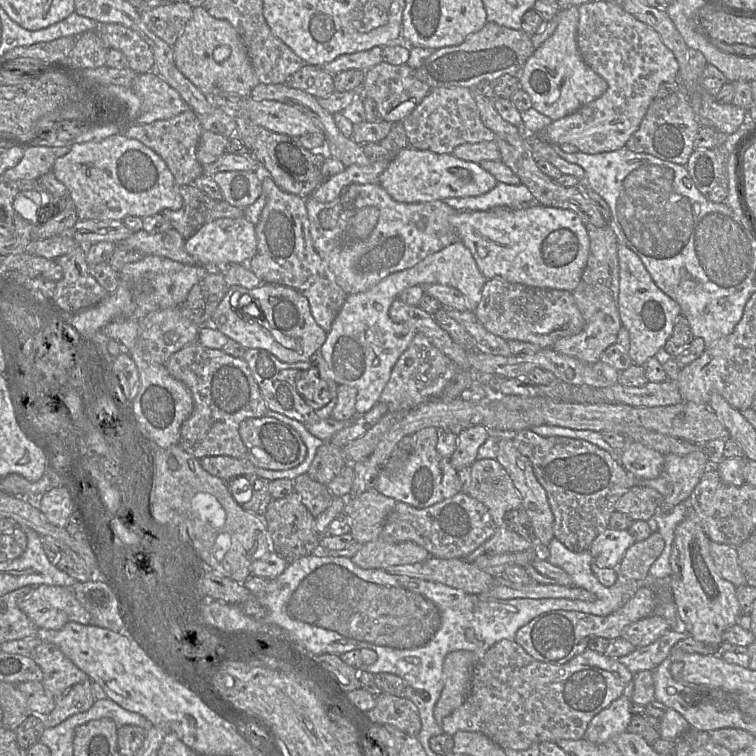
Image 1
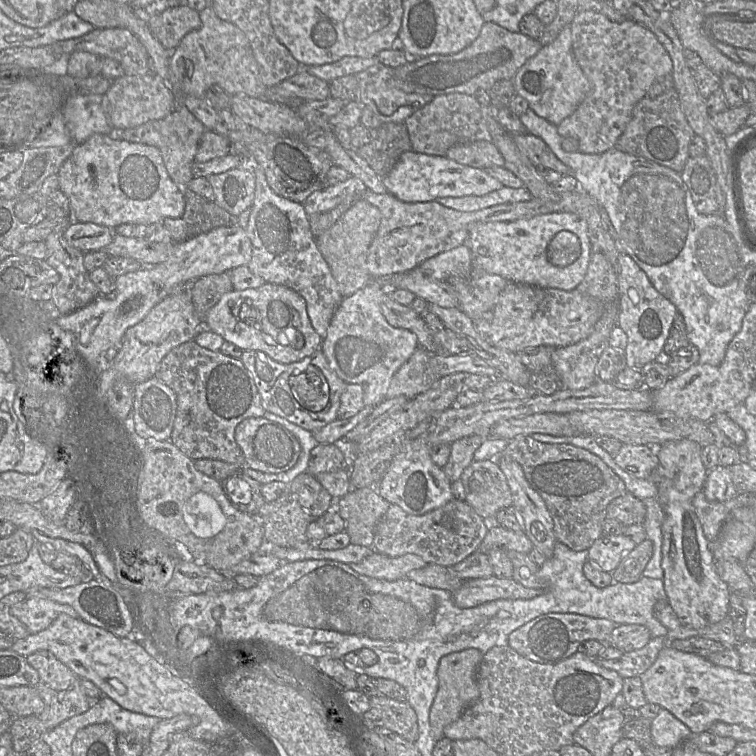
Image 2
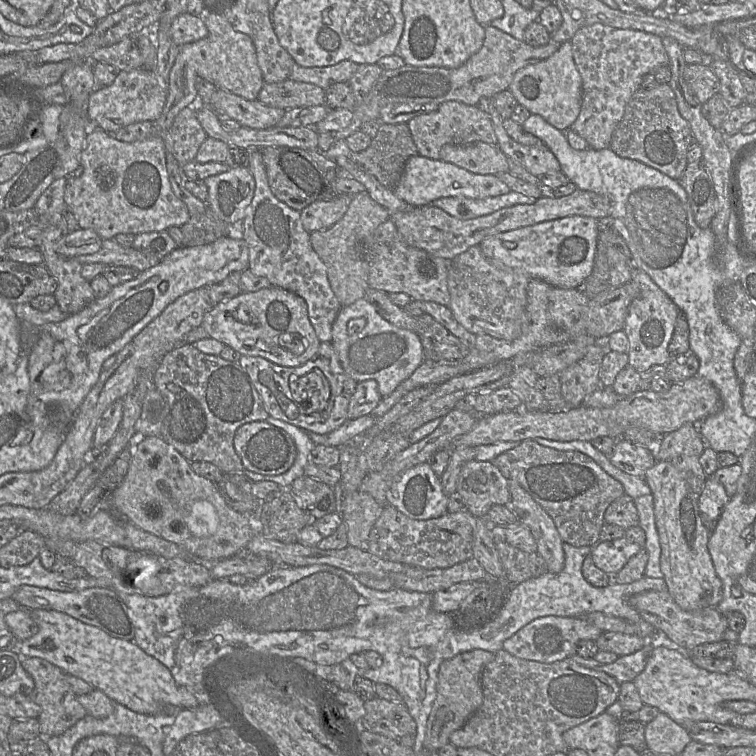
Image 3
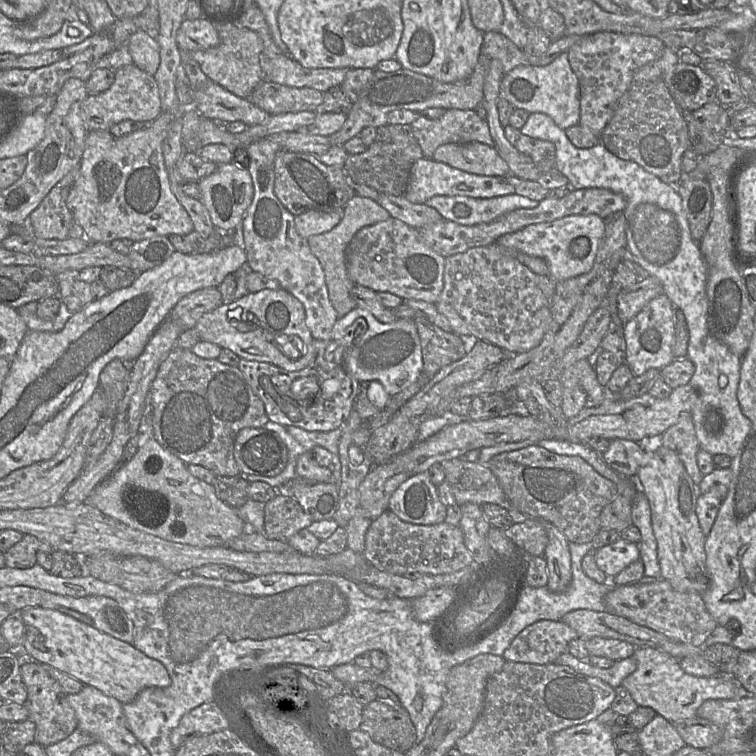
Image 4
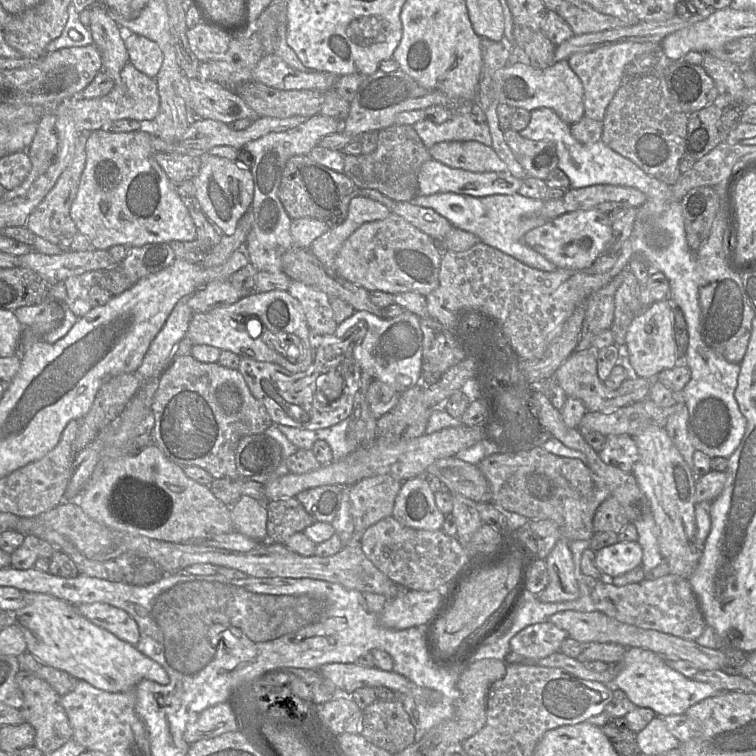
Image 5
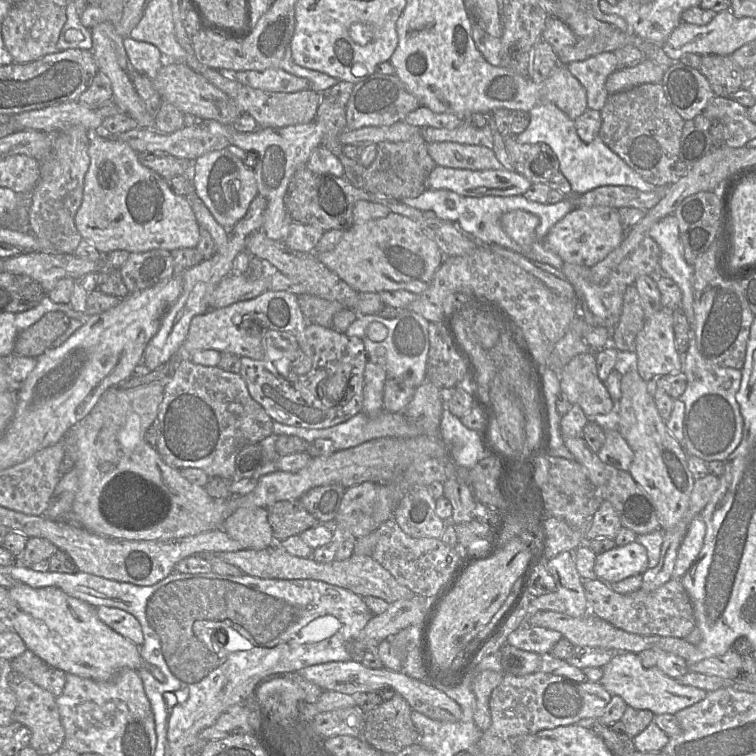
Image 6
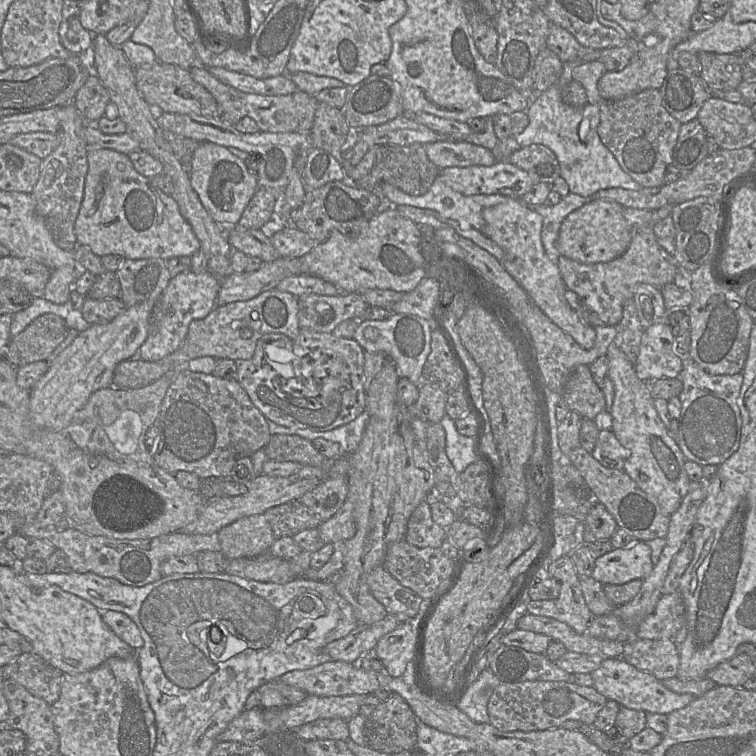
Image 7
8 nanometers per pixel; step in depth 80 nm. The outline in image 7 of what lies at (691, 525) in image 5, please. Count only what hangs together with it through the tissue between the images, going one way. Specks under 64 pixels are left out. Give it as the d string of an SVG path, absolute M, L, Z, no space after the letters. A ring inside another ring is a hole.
M614 343L608 346L606 355L609 359L608 376L615 390L606 422L621 445L629 450L623 470L645 493L655 498L663 512L671 515L688 492L690 480L684 467L686 459L658 415L649 384L638 378L635 364Z

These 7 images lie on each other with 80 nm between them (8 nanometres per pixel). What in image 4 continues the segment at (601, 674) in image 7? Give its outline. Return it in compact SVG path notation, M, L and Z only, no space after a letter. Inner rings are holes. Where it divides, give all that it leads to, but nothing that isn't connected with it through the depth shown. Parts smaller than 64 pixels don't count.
M649 646L635 647L632 657L637 663L637 669L622 681L622 685L639 706L654 709L671 723L697 716L698 708L706 700L736 699L753 695L735 678L697 677L688 674L681 668L679 659Z

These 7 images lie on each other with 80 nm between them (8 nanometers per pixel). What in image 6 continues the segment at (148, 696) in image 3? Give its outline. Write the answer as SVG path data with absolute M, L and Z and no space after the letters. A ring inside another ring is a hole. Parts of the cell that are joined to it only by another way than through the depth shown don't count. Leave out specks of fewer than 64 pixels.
M17 583L9 588L10 605L1 616L34 652L49 666L98 682L113 679L123 669L147 667L158 681L164 681L162 671L146 665L139 646L108 627L96 613L96 608L67 595L57 587L32 588Z

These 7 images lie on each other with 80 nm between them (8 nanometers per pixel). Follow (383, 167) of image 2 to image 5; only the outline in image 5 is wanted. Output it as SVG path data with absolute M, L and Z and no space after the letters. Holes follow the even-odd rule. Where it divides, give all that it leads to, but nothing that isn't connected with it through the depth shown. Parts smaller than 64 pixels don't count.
M393 124L377 131L376 149L369 154L353 156L342 152L344 159L344 174L359 188L369 188L379 191L382 195L394 201L411 201L418 195L418 174L422 164L432 159L429 150L423 144L412 125Z

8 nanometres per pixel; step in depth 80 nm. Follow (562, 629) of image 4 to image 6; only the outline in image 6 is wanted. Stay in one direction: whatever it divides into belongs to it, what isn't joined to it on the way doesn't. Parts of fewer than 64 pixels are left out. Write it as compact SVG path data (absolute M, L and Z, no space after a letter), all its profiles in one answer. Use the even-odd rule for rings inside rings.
M522 625L508 636L506 643L520 650L544 654L550 653L561 638L563 635L558 631Z

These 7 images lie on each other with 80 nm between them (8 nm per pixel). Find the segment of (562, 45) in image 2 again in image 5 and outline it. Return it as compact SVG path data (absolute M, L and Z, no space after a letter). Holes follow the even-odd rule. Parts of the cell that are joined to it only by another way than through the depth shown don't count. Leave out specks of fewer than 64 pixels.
M561 60L546 69L534 69L523 63L508 64L497 70L492 78L500 103L530 112L538 108L550 108L570 126L584 117L583 85L570 68L568 60Z

